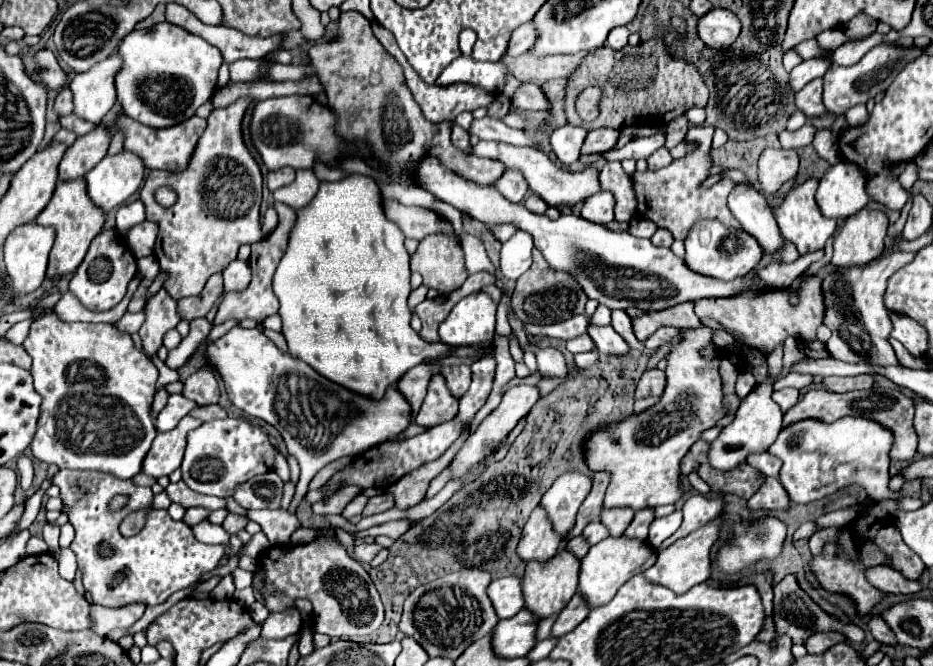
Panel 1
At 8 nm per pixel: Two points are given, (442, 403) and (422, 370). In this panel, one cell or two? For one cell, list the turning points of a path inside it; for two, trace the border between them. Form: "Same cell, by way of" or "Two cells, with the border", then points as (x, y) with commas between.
Two cells, with the border (413, 420), (415, 419), (417, 412), (420, 410), (420, 407), (422, 406), (424, 397), (427, 393), (427, 388), (430, 379), (433, 376)

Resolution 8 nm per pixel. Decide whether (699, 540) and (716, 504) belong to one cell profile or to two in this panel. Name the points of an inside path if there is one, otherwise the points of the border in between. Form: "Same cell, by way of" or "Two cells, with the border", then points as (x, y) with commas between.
Two cells, with the border (659, 550), (668, 548), (678, 539), (687, 537), (690, 533), (697, 531), (706, 523), (714, 520), (714, 517), (723, 513)

